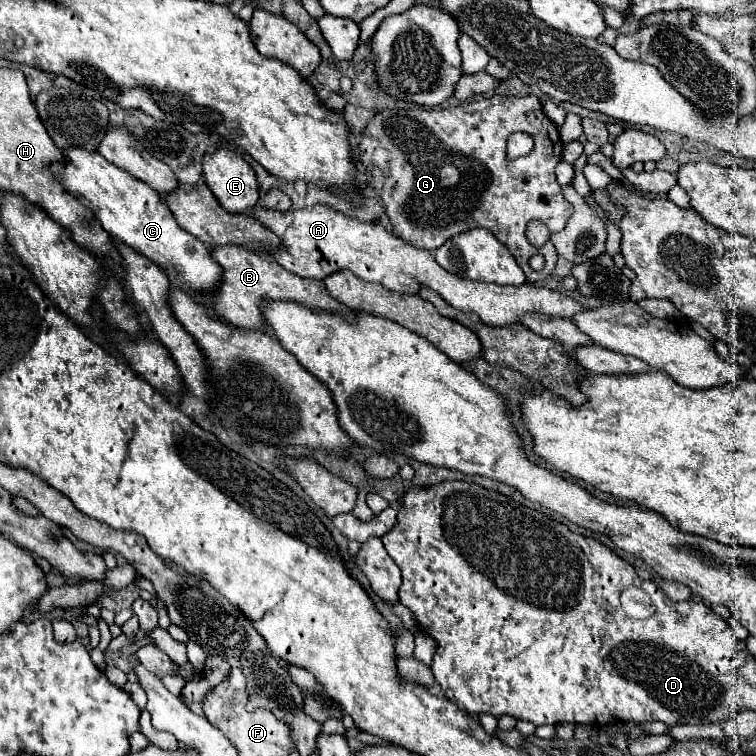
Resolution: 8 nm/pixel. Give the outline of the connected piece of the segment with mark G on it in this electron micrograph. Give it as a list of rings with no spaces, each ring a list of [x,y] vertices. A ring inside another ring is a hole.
[[[490,95],[490,97],[484,97],[484,99],[480,99],[480,101],[472,101],[472,103],[464,103],[464,105],[456,105],[456,107],[448,107],[448,109],[424,109],[424,107],[414,107],[414,109],[394,109],[394,113],[392,113],[392,111],[376,113],[376,115],[368,121],[366,129],[362,131],[362,139],[360,139],[360,145],[358,145],[358,163],[364,167],[364,171],[366,171],[366,175],[368,175],[368,187],[382,199],[384,211],[386,211],[386,215],[388,215],[388,219],[390,219],[392,227],[394,227],[394,233],[396,233],[400,239],[404,239],[406,243],[410,243],[410,245],[414,245],[414,247],[418,247],[418,249],[434,251],[434,249],[442,247],[452,235],[458,235],[458,233],[464,233],[464,231],[470,231],[470,229],[476,229],[476,227],[484,227],[484,229],[492,231],[494,237],[498,237],[498,239],[510,249],[510,253],[514,255],[514,259],[518,261],[518,265],[522,267],[522,271],[526,273],[526,281],[528,281],[528,283],[540,283],[542,279],[550,277],[552,271],[554,271],[554,267],[556,267],[558,255],[556,255],[554,243],[552,243],[552,241],[546,241],[546,243],[540,247],[540,253],[546,257],[546,267],[544,267],[540,273],[536,273],[536,271],[528,265],[528,259],[530,259],[532,255],[536,255],[538,249],[536,249],[534,245],[528,243],[528,239],[526,239],[526,225],[528,225],[530,221],[542,221],[542,223],[548,227],[550,233],[558,233],[558,231],[562,231],[562,229],[566,227],[568,219],[570,219],[572,213],[574,213],[574,207],[564,199],[562,189],[558,187],[556,177],[554,177],[554,167],[556,167],[556,163],[558,163],[560,159],[562,159],[562,141],[560,141],[560,133],[558,133],[556,125],[544,115],[542,105],[540,105],[538,97],[534,97],[534,95],[526,95],[526,97]],[[516,131],[524,131],[524,133],[528,133],[528,135],[534,139],[534,151],[532,151],[530,155],[526,155],[526,157],[520,157],[520,159],[510,161],[510,159],[506,157],[506,139],[508,139],[508,135],[512,135],[512,133],[516,133]],[[376,149],[388,149],[388,155],[392,157],[392,161],[388,161],[388,165],[384,165],[384,171],[372,163],[372,153],[374,153]]]

